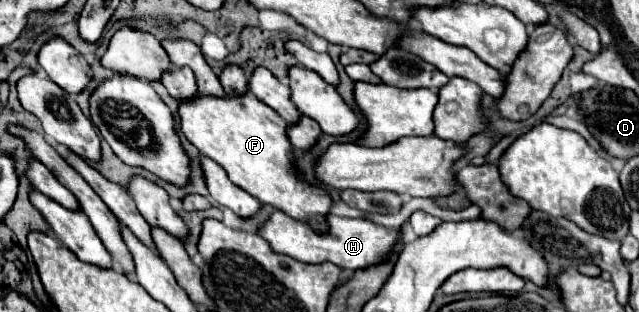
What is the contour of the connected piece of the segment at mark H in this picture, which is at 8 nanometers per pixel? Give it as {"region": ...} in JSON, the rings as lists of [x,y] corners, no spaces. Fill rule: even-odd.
{"region":[[[273,212],[271,218],[261,226],[261,236],[271,244],[271,248],[277,254],[287,254],[305,264],[333,262],[339,268],[347,268],[355,272],[355,270],[363,270],[389,260],[389,256],[395,252],[393,248],[401,234],[395,228],[379,226],[367,218],[343,218],[343,216],[329,214],[327,222],[329,222],[329,232],[315,234],[305,222],[293,220],[283,212]]]}

